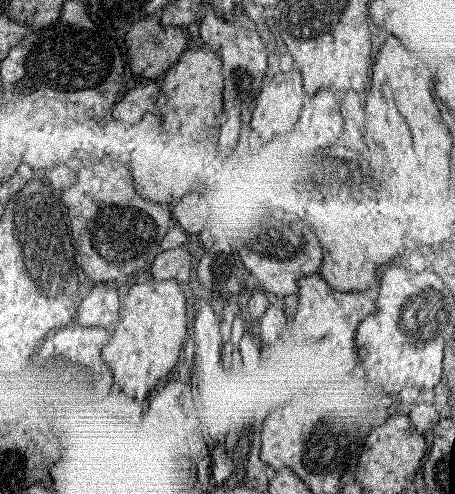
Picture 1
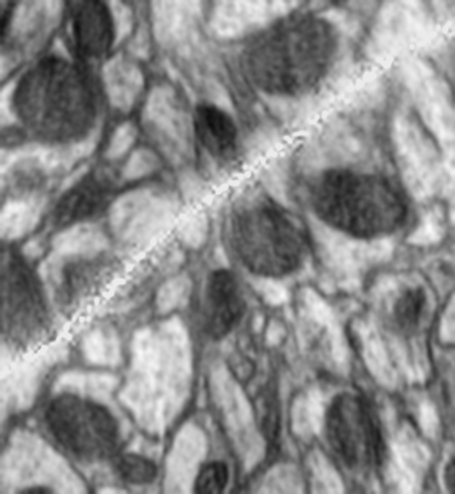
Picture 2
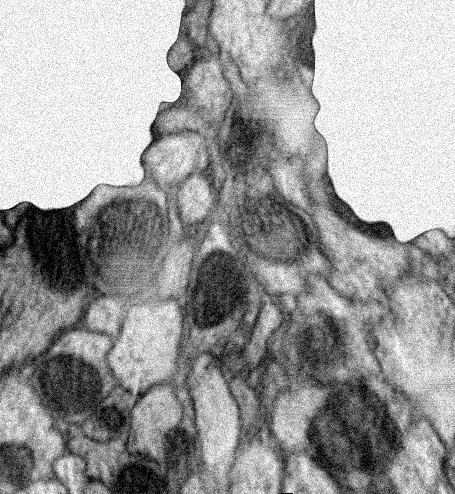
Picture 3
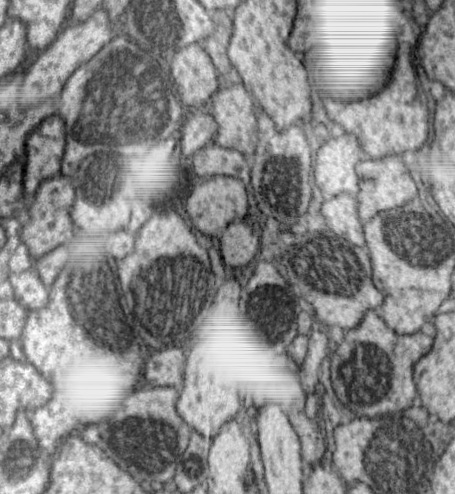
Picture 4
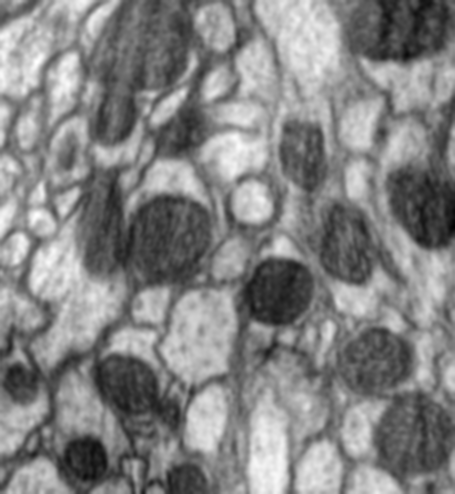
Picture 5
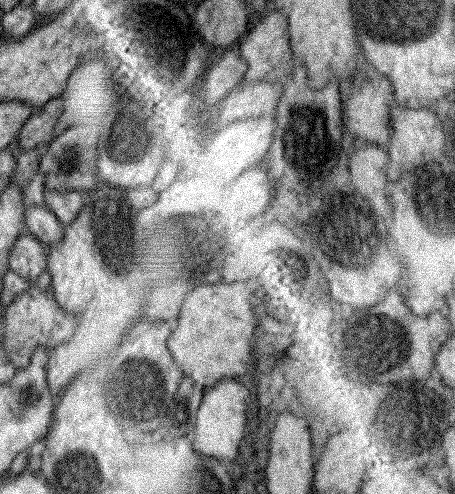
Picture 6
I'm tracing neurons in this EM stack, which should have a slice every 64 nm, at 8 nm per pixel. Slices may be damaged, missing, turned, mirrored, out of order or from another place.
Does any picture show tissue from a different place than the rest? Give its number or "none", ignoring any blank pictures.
none

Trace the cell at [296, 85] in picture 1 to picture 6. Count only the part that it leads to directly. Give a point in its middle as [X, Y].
[369, 112]

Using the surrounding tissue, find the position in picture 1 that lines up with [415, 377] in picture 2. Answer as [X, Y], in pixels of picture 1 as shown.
[424, 381]

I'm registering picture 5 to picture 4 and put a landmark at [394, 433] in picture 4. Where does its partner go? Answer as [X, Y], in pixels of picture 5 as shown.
[410, 408]

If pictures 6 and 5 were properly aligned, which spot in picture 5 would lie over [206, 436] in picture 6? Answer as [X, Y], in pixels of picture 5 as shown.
[193, 432]

